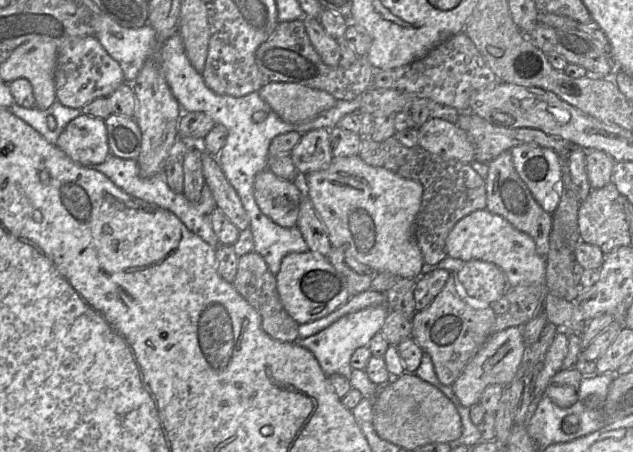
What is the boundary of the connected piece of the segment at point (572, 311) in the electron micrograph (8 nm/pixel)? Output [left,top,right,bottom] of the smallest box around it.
[544,292,589,333]

